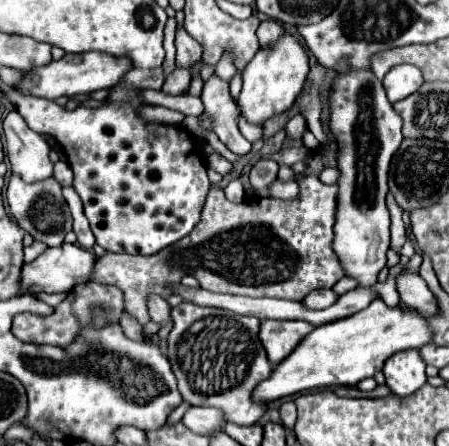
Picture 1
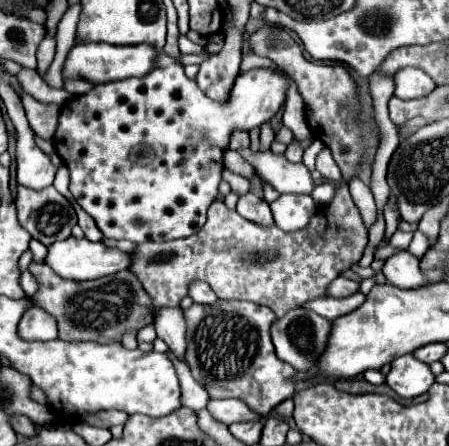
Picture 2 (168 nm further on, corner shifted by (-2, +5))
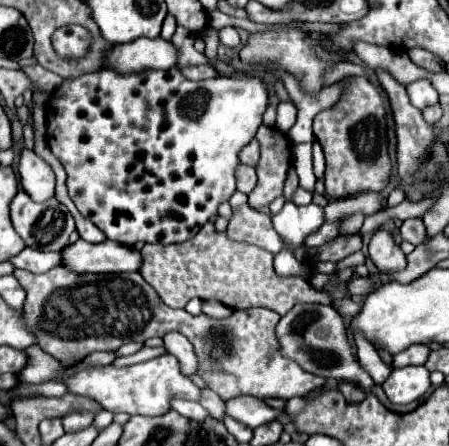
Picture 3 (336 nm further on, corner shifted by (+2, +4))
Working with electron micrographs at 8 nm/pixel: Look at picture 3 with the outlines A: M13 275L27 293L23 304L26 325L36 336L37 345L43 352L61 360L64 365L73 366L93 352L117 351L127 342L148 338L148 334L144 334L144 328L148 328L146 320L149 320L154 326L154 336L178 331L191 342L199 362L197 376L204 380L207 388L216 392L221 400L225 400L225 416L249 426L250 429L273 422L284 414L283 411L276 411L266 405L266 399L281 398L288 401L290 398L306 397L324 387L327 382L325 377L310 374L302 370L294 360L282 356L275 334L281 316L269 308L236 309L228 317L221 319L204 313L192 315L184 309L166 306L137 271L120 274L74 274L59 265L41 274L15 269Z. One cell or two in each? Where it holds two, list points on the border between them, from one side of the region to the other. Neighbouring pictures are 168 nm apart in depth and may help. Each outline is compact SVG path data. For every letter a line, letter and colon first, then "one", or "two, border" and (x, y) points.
A: two, border (225, 401), (230, 397), (240, 394), (249, 394), (264, 401)

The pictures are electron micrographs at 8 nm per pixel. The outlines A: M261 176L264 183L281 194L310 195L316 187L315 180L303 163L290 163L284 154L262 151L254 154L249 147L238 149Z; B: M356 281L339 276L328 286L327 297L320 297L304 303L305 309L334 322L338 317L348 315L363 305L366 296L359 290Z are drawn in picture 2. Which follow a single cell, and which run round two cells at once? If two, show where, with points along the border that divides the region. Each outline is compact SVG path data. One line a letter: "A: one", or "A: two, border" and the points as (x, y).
A: one
B: two, border (358, 289), (356, 292), (343, 297), (327, 296)

